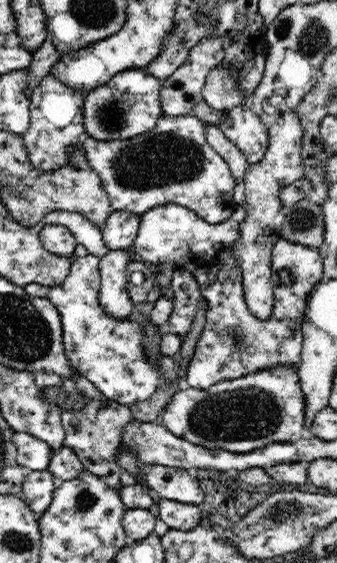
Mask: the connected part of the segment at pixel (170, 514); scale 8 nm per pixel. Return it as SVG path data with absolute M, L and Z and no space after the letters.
M161 499L159 501L159 518L170 529L191 530L200 523L202 514L198 505Z

